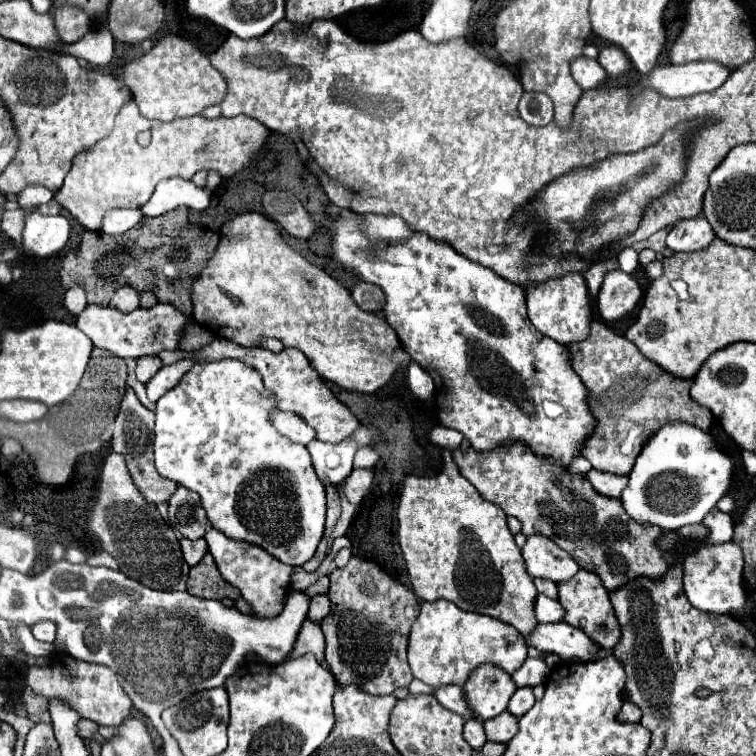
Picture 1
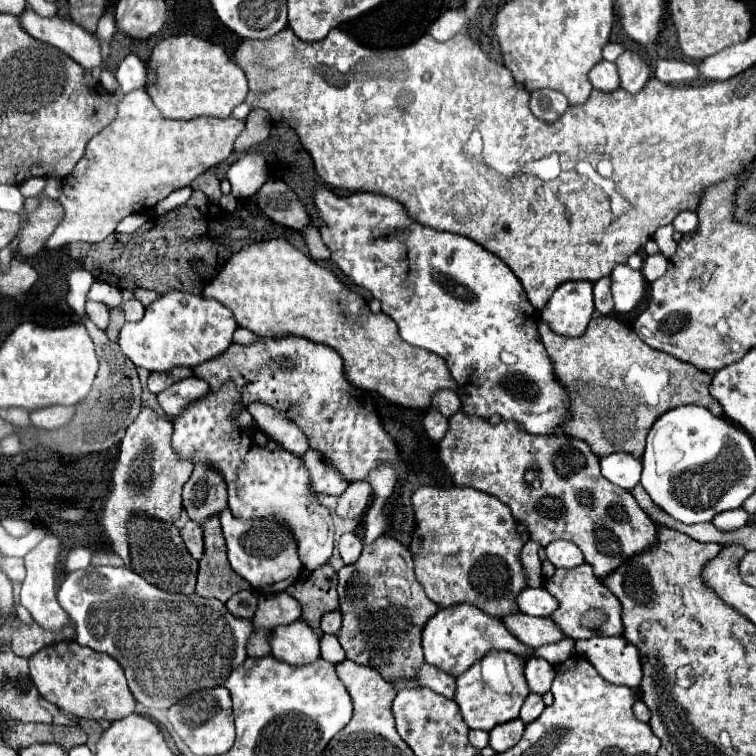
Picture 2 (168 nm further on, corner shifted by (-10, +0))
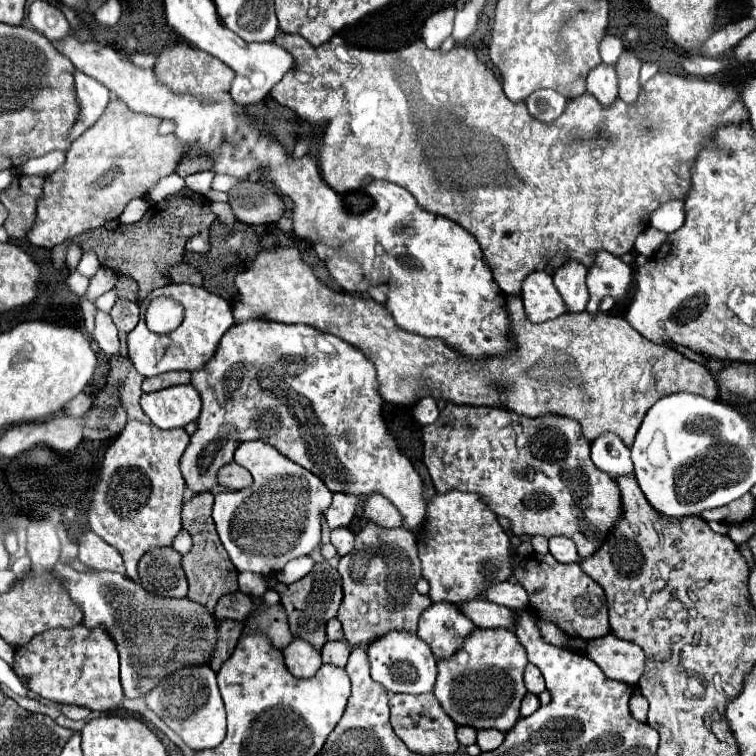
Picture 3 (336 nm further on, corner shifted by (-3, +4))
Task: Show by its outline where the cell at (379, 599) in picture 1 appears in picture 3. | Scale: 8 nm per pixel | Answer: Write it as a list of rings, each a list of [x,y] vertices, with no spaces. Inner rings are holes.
[[[367,523],[359,533],[357,533],[357,543],[355,549],[351,553],[347,553],[345,557],[341,557],[339,561],[339,573],[343,579],[343,603],[339,607],[339,615],[337,619],[343,625],[345,631],[345,641],[349,645],[357,645],[357,647],[365,647],[371,641],[375,641],[377,637],[393,631],[393,629],[401,629],[401,631],[409,631],[415,633],[417,631],[417,621],[421,617],[421,613],[433,603],[429,599],[429,595],[421,595],[415,585],[421,579],[421,561],[417,557],[417,537],[409,531],[409,529],[387,529],[375,523]]]

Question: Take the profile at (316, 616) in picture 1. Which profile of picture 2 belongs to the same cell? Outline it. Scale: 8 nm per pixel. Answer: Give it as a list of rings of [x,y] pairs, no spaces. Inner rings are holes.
[[[336,609],[334,613],[324,613],[322,615],[320,629],[322,629],[322,633],[338,633],[340,623],[342,623],[342,617],[340,617],[340,611]]]

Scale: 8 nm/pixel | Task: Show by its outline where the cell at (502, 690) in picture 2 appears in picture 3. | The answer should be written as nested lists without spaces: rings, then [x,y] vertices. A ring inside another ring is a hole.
[[[477,627],[455,655],[437,661],[439,673],[433,695],[457,725],[467,725],[473,729],[497,729],[505,733],[521,717],[519,705],[527,693],[523,683],[527,663],[525,647],[517,641],[511,629]]]

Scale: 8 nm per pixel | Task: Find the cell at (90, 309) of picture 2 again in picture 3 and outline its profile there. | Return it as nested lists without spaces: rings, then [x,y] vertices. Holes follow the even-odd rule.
[[[103,311],[97,313],[93,339],[97,341],[97,345],[101,347],[101,351],[103,351],[107,357],[119,355],[119,331],[115,329],[115,323],[111,321],[109,313],[103,313]]]

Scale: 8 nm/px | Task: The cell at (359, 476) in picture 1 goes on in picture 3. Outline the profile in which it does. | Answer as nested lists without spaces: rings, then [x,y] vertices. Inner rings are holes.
[[[333,493],[333,503],[325,513],[325,521],[329,529],[337,527],[347,527],[355,515],[357,509],[357,497],[355,495],[345,495],[345,493]]]

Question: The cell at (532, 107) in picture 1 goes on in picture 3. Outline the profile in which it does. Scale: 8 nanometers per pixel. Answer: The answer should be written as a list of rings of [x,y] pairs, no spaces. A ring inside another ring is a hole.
[[[539,89],[527,97],[525,105],[527,105],[531,117],[535,117],[541,123],[551,123],[563,115],[567,97],[563,97],[561,93],[557,93],[553,89]]]

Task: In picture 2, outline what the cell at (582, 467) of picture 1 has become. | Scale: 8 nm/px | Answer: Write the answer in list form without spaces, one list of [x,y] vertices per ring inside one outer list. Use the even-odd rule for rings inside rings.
[[[612,453],[600,459],[600,469],[602,475],[614,485],[620,485],[622,489],[632,489],[640,481],[642,465],[628,453]]]

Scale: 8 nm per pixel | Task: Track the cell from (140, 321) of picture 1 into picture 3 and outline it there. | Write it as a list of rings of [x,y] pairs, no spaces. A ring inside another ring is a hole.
[[[169,283],[165,287],[159,287],[155,291],[151,291],[149,297],[141,303],[141,321],[127,335],[129,359],[135,365],[135,369],[139,371],[139,375],[143,375],[143,377],[155,377],[155,375],[161,375],[161,373],[167,373],[167,371],[189,371],[189,373],[197,371],[213,357],[223,333],[233,323],[235,321],[233,321],[231,305],[223,297],[219,297],[215,293],[209,293],[203,287],[195,287],[195,285],[187,285],[187,283],[179,283],[179,285]],[[161,295],[171,297],[185,307],[183,323],[167,335],[153,333],[145,325],[145,309],[147,309],[149,301],[155,299],[155,297],[161,297]]]

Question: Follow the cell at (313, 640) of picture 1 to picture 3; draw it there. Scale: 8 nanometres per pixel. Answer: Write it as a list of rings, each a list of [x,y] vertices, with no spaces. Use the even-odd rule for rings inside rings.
[[[343,639],[341,641],[327,641],[321,649],[323,663],[331,663],[331,665],[337,665],[337,667],[347,665],[349,653],[351,653],[351,647],[347,647],[347,641],[343,641]]]

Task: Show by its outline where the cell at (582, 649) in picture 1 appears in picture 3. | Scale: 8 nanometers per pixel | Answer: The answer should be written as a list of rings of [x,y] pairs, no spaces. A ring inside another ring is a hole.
[[[481,597],[459,603],[459,609],[477,625],[477,627],[505,627],[513,629],[515,615],[511,609],[485,601]]]

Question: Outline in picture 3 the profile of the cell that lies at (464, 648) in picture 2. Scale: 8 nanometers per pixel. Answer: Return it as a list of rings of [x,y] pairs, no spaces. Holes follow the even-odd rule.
[[[433,603],[419,619],[417,635],[431,647],[437,659],[451,657],[475,625],[453,603]]]

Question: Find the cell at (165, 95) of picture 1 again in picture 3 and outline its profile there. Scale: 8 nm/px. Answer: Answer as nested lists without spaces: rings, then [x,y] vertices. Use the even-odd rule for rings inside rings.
[[[177,43],[169,49],[165,49],[155,65],[155,73],[163,85],[173,89],[175,93],[191,93],[195,97],[201,97],[203,101],[219,101],[223,91],[231,89],[231,81],[235,73],[223,65],[223,61],[211,57],[209,53],[203,53],[201,49],[195,49],[187,43]]]

